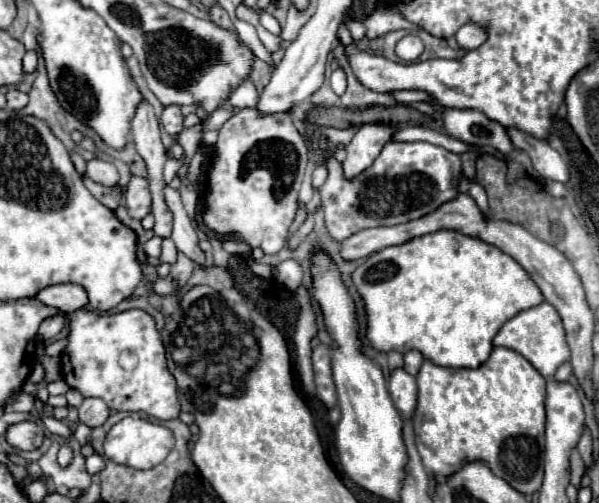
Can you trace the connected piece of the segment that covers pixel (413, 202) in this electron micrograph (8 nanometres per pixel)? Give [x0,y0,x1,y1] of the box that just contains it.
[321,141,461,241]

